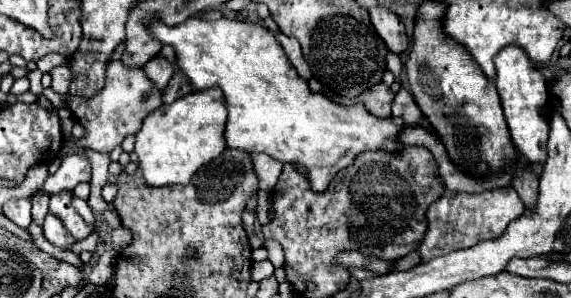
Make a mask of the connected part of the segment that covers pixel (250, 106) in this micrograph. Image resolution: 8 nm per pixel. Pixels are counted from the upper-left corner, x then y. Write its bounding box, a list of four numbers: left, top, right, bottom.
[147,16,403,192]

